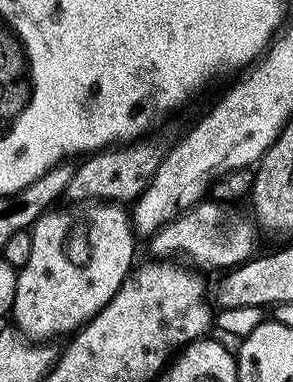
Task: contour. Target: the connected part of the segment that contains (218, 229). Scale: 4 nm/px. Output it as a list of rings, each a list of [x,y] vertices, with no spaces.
[[[203,200],[191,210],[185,210],[173,218],[167,226],[161,226],[149,239],[148,245],[155,259],[170,260],[177,256],[199,271],[218,270],[225,272],[235,266],[249,262],[254,250],[254,230],[256,226],[230,204],[223,205],[217,200]]]

